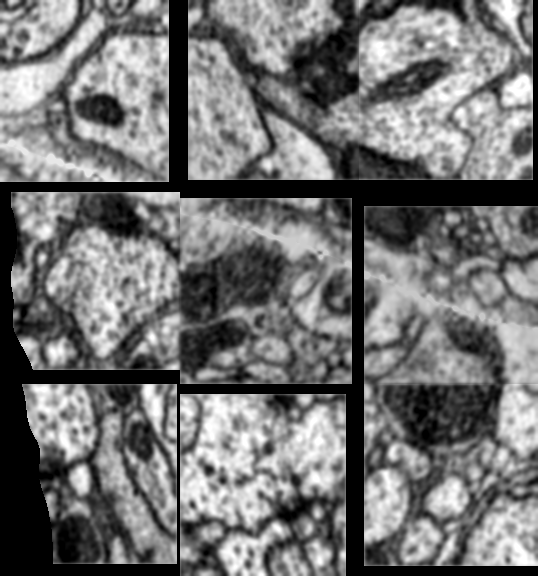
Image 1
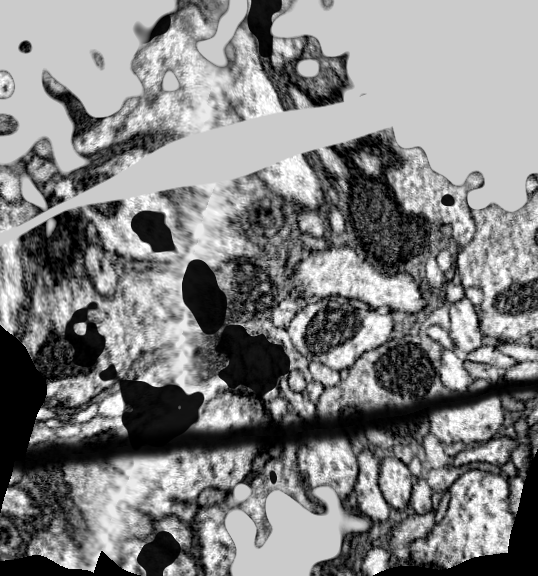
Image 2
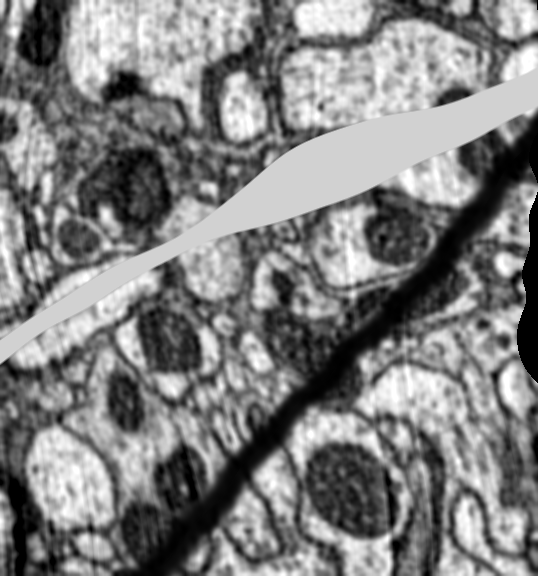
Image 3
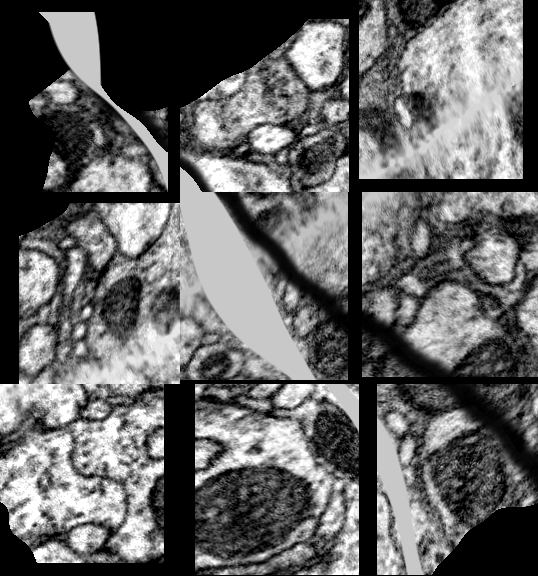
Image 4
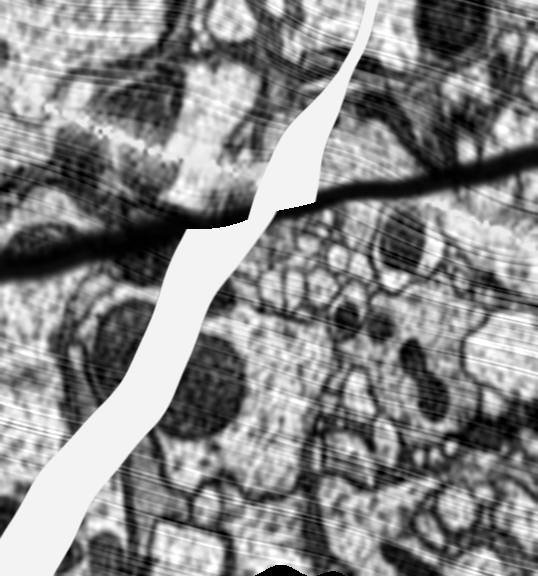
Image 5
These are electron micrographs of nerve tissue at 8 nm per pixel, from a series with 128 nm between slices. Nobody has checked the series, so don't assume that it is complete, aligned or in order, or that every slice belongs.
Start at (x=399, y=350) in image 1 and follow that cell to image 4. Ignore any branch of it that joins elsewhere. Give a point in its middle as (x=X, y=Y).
(x=210, y=319)

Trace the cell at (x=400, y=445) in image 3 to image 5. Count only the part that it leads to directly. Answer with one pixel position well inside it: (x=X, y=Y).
(x=89, y=291)

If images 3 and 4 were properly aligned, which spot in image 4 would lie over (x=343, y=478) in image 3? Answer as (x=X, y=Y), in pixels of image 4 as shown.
(x=248, y=503)

